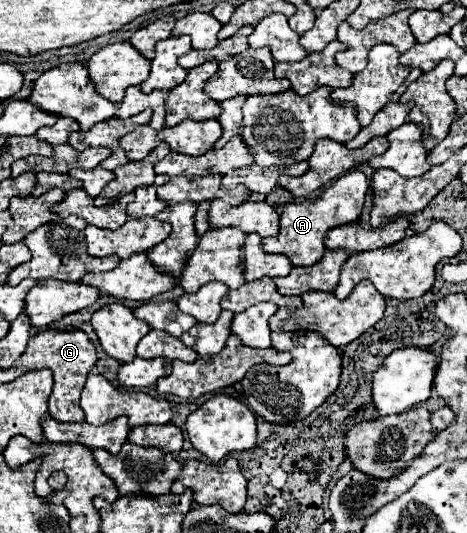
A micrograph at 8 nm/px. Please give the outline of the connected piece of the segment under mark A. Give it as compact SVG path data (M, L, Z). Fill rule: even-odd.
M352 169L340 179L336 179L328 189L324 189L320 197L306 199L302 203L284 205L282 215L280 215L280 235L262 239L262 249L266 253L286 255L292 261L292 265L298 265L298 267L310 267L318 263L326 251L324 235L330 229L352 223L360 217L360 211L364 207L366 189L368 189L366 175L360 169Z

